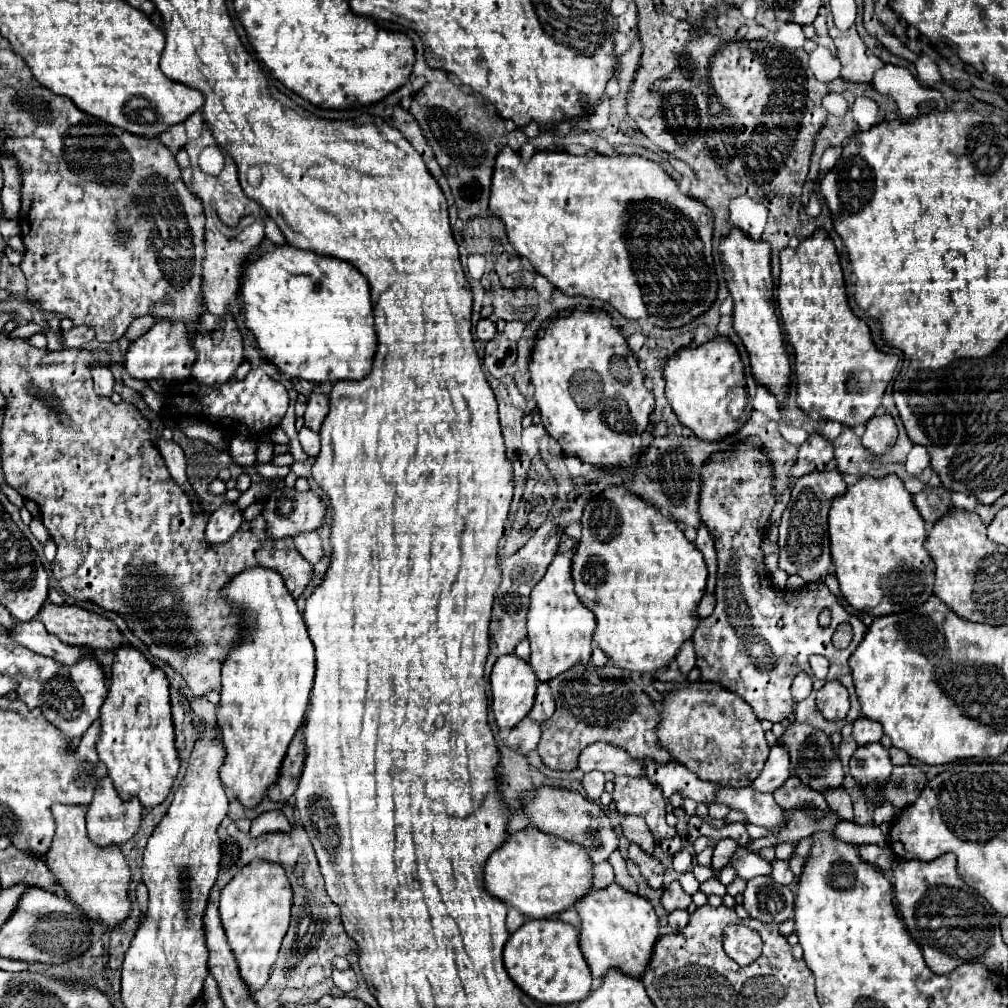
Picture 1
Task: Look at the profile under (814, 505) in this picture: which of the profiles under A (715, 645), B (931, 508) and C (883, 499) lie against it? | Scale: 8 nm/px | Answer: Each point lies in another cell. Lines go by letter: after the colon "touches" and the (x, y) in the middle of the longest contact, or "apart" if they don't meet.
A: touches (814, 581)
B: apart
C: touches (827, 527)

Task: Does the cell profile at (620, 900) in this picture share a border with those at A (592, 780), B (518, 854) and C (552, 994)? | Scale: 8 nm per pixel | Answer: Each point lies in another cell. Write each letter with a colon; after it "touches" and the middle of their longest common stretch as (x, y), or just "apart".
A: apart
B: touches (581, 897)
C: touches (583, 955)

